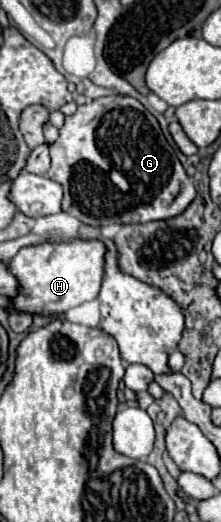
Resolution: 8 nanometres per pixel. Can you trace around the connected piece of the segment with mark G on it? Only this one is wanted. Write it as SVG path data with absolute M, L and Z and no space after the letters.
M109 95L79 105L73 115L65 115L59 137L49 145L51 167L47 177L63 187L61 209L79 221L101 227L109 223L147 223L181 215L197 197L191 177L185 173L173 147L165 141L157 119L129 95Z

